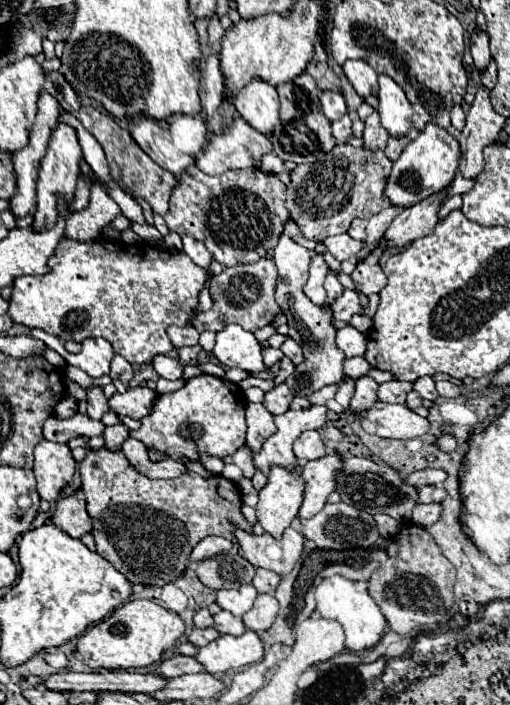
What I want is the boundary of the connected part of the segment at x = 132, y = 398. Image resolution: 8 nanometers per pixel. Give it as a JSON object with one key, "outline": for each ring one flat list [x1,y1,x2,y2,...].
{"outline":[[138,386,138,388,128,388,124,394,116,392,108,400,108,406,118,416,142,420,144,416,150,414,154,402,156,402,156,394,146,386]]}

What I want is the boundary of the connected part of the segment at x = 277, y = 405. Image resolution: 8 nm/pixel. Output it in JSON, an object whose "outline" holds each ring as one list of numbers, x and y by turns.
{"outline":[[278,384,278,386,274,386,272,390,268,390,264,394,264,402,262,404,272,414,284,414,288,410,292,398,294,398,294,394,290,392,290,388,286,384]]}

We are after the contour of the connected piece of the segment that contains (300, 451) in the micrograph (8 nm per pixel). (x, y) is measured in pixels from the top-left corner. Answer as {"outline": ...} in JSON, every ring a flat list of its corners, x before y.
{"outline":[[306,430,300,434,300,438,294,442,294,456,298,458,298,464,306,464,310,460,318,460,326,454,326,448,322,444,322,438,316,430]]}

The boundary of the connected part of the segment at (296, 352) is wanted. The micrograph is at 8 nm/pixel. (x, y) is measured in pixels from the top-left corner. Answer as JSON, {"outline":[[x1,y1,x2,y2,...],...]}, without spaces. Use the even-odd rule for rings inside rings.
{"outline":[[286,338,286,342,280,346,280,350,282,350,284,356,288,356,294,364,300,364,300,362,302,362,302,350,300,350,300,346,298,346,292,338]]}

